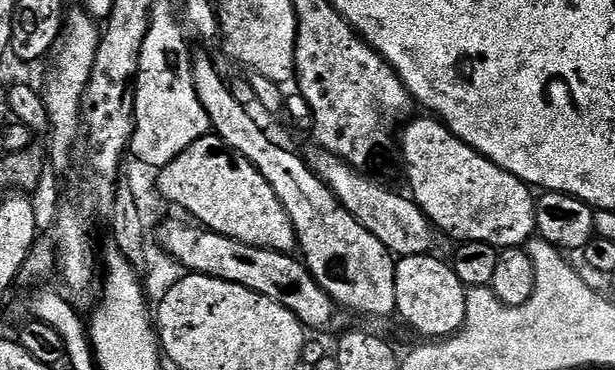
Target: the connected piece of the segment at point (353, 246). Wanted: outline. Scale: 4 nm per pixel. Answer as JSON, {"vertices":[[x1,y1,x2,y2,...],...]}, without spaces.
{"vertices":[[196,49,192,53,194,85,201,104,205,106,209,114,212,131,219,136,231,149,237,150,243,157,250,160,259,173,271,186,278,200,285,206,286,212,293,222,296,241,311,276,322,286,340,307,347,307,365,316,377,316,383,318,396,313,396,259,394,255,381,244,369,230,365,229,350,212,336,199,334,193,322,181,322,179,310,169,304,159,289,150,285,150,273,142,261,128,260,124,248,113,246,105,243,105,231,93,228,83,222,80,220,71,211,60,212,55]]}

